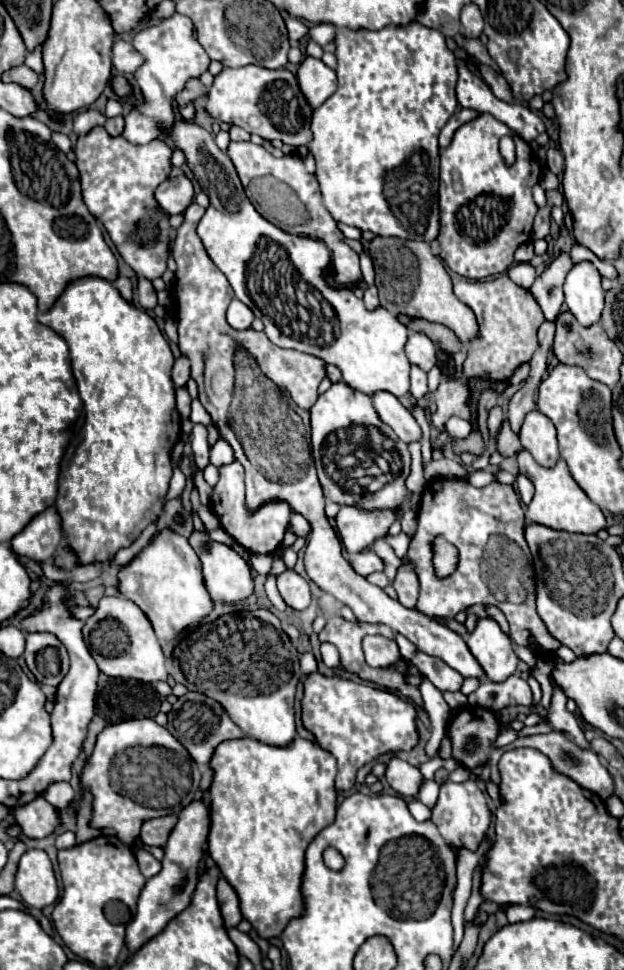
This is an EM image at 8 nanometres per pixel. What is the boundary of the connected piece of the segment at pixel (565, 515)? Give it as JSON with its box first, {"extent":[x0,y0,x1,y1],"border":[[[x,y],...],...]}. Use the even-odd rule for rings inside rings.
{"extent":[518,449,606,535],"border":[[[522,449],[518,453],[518,467],[520,467],[520,473],[526,475],[532,481],[532,485],[536,487],[534,497],[532,497],[532,501],[528,505],[528,511],[526,511],[528,521],[546,525],[550,529],[568,531],[568,533],[584,533],[584,535],[598,533],[600,529],[606,527],[604,513],[600,511],[598,505],[594,505],[586,497],[586,493],[574,481],[574,477],[570,475],[564,459],[558,459],[558,463],[554,467],[542,467],[532,459],[532,455],[526,449]]]}

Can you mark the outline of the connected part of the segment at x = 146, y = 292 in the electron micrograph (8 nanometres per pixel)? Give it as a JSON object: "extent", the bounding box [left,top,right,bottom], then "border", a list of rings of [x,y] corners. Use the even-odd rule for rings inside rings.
{"extent":[136,277,156,309],"border":[[[138,277],[136,295],[138,295],[138,303],[140,303],[144,309],[154,309],[154,307],[156,307],[156,291],[154,291],[154,287],[152,287],[152,281],[148,281],[148,279],[144,279],[144,277]]]}

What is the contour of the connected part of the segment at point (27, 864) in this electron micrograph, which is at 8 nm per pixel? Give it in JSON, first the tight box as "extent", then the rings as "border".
{"extent":[16,849,58,909],"border":[[[30,849],[22,855],[16,873],[16,891],[28,907],[44,909],[56,903],[58,885],[48,855],[40,849]]]}

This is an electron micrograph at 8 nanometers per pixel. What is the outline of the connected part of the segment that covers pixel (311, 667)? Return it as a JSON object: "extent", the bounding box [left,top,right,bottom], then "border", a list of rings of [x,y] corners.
{"extent":[300,651,318,673],"border":[[[312,651],[302,653],[302,657],[300,657],[300,667],[302,667],[304,673],[316,673],[316,671],[318,671],[318,661],[316,661],[316,657],[314,657]]]}

